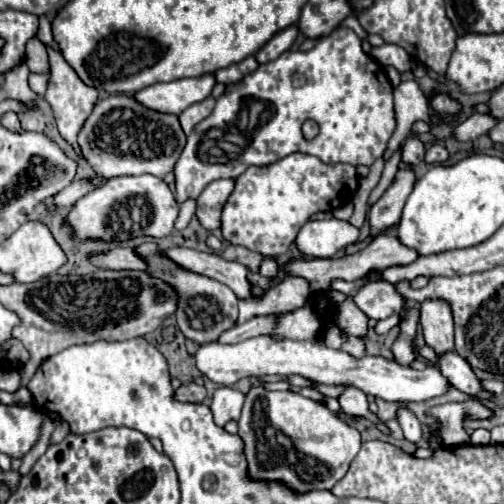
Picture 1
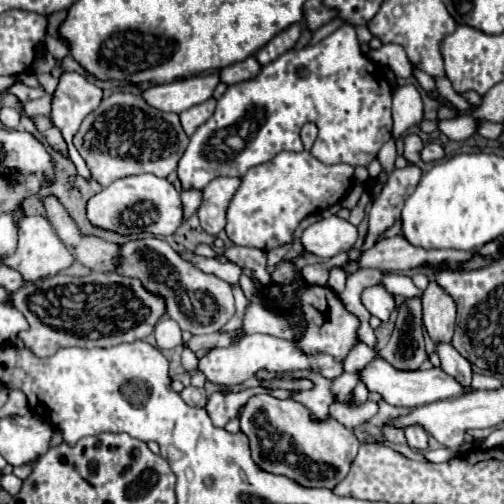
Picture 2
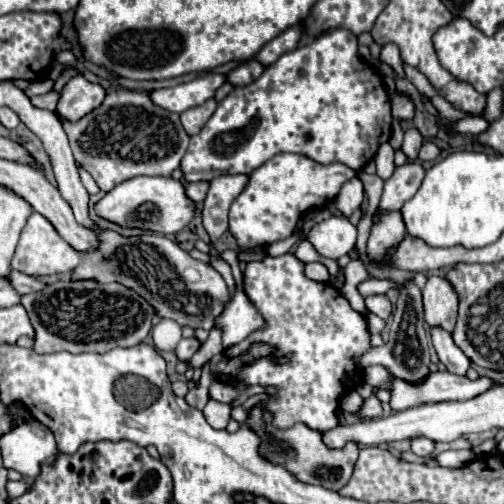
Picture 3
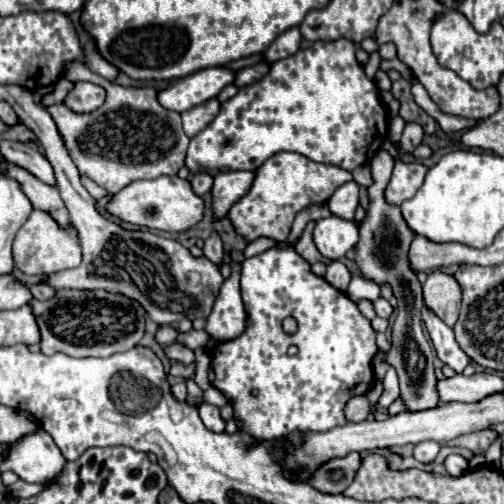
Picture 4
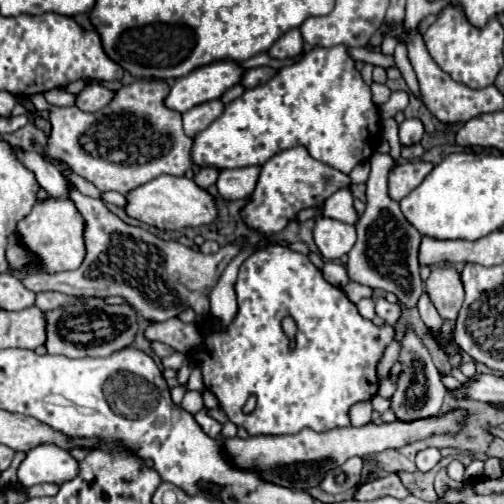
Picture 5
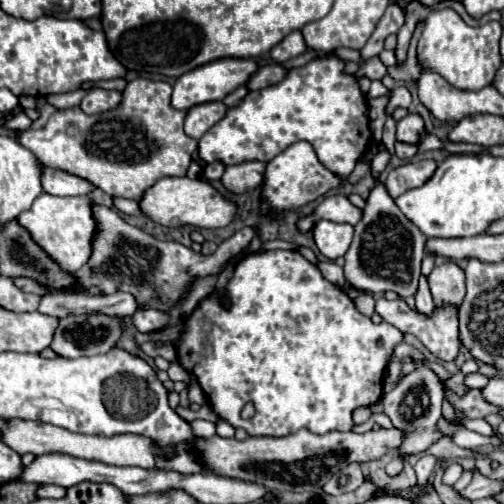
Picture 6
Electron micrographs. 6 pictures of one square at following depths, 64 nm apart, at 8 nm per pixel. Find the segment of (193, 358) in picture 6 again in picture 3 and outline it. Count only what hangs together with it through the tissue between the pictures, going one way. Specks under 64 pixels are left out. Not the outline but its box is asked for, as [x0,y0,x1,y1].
[228,254,370,430]

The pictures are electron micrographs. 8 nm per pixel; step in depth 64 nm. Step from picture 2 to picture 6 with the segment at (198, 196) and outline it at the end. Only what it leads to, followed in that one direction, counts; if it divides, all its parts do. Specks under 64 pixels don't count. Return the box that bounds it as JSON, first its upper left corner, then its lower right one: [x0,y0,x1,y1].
[202,162,224,182]

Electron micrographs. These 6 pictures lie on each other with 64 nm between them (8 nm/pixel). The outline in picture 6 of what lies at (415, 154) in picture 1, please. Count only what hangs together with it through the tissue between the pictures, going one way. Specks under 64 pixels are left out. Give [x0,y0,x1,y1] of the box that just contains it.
[396,114,424,144]

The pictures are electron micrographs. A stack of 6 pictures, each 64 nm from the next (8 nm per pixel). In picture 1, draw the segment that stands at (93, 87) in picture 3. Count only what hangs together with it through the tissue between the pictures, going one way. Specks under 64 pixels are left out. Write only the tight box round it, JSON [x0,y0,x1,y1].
[46,46,98,152]

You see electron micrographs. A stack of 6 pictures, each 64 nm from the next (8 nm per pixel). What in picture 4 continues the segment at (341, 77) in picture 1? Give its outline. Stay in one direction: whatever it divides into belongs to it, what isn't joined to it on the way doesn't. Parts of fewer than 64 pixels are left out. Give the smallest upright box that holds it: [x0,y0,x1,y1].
[186,38,388,176]

